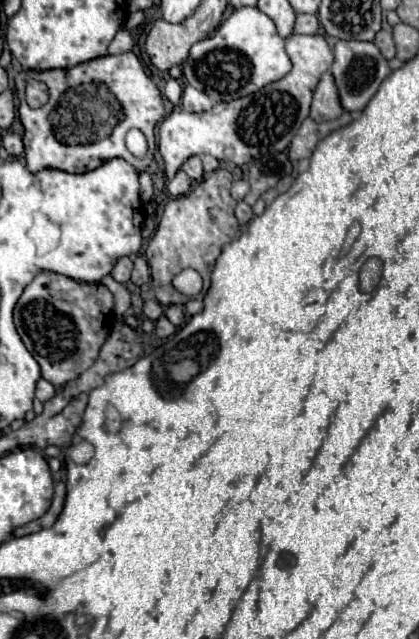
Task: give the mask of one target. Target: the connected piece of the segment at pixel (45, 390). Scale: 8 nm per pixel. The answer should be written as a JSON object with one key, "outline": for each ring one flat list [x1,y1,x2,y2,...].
{"outline":[[41,378,41,380,37,382,35,396,37,396,41,402,49,400,49,398,53,398,53,396,55,396,55,386,53,386,51,382,47,382,47,380,43,380,43,378]]}

